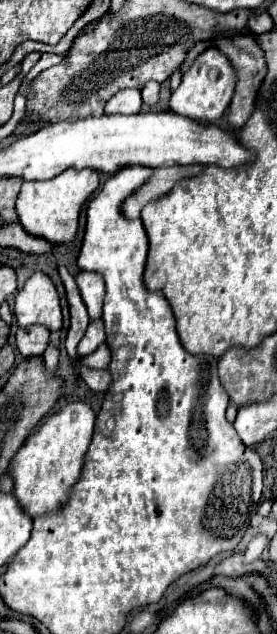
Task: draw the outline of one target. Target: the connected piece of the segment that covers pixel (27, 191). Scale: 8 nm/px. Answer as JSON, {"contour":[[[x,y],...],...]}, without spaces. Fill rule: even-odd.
{"contour":[[[86,167],[80,171],[68,169],[46,181],[24,181],[16,199],[16,213],[26,233],[42,237],[48,243],[70,243],[78,231],[78,217],[84,201],[98,189],[98,171]]]}

